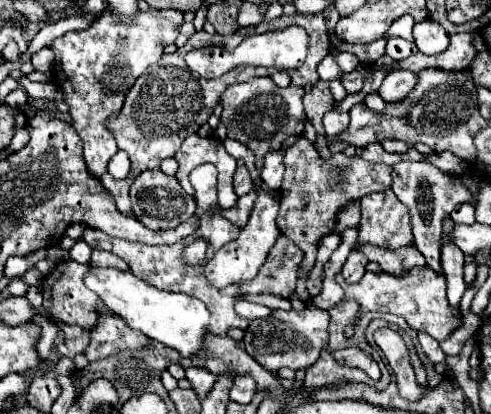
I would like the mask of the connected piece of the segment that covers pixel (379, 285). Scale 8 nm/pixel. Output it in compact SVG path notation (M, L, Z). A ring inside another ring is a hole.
M415 267L405 277L393 277L387 273L365 273L359 283L347 283L341 273L335 275L335 281L343 287L343 299L355 299L361 307L361 313L367 311L387 311L399 315L415 331L425 331L433 339L441 341L449 331L457 329L457 319L449 315L449 303L445 297L445 277L433 273L429 267Z

